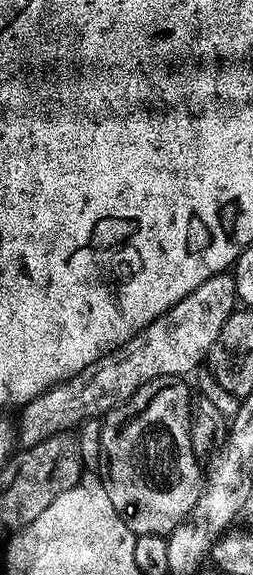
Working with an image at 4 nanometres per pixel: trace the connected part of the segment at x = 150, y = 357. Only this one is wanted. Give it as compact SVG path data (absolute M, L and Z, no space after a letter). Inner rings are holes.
M225 271L206 279L202 287L198 287L186 299L182 299L177 305L173 305L170 311L166 311L154 323L150 323L138 335L134 335L122 347L107 353L102 359L98 359L90 367L86 367L78 375L74 375L68 381L55 385L42 395L34 398L30 404L23 406L18 417L18 437L23 446L37 445L42 439L50 439L59 433L67 433L75 430L80 422L88 417L100 417L109 413L111 409L117 409L122 403L126 403L146 383L150 383L159 377L179 378L180 373L188 373L196 369L211 354L214 343L222 331L222 323L230 319L230 315L237 308L236 279L231 272Z

